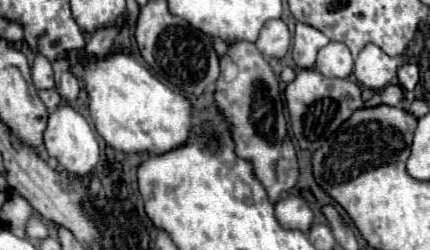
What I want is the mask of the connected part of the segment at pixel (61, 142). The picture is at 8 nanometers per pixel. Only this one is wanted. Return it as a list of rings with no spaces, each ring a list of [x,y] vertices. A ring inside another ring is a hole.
[[[68,104],[56,108],[48,116],[48,126],[44,132],[44,144],[46,144],[46,150],[50,156],[54,156],[66,170],[70,170],[72,174],[78,174],[78,176],[90,174],[100,160],[100,146],[98,146],[98,140],[92,132],[90,124],[86,122],[86,118],[78,110],[74,110]]]

